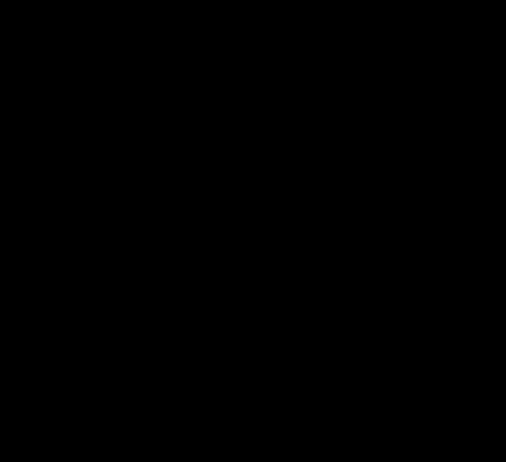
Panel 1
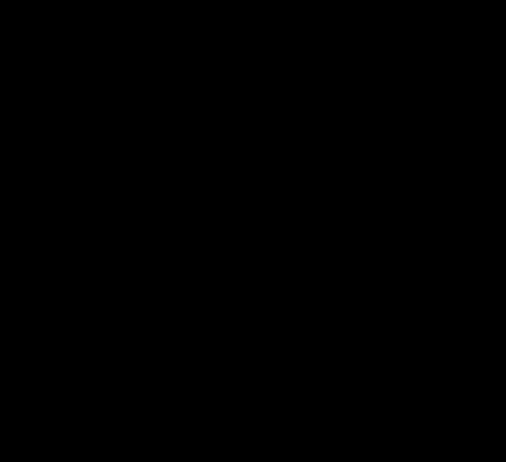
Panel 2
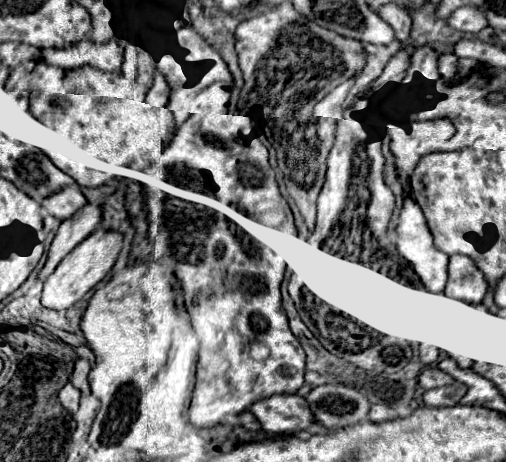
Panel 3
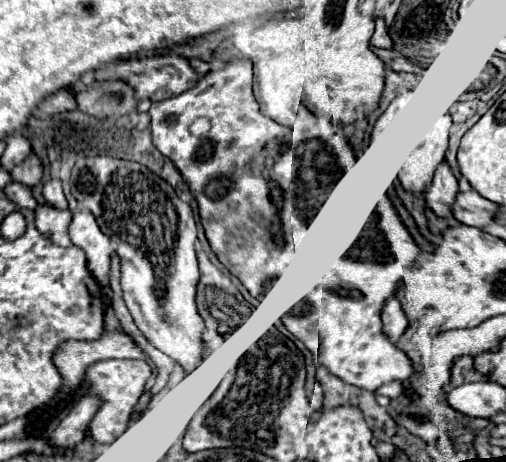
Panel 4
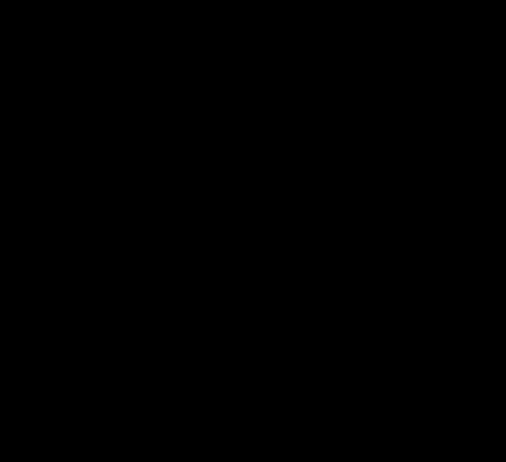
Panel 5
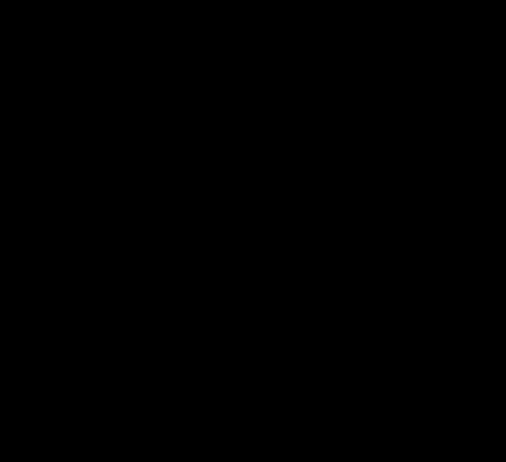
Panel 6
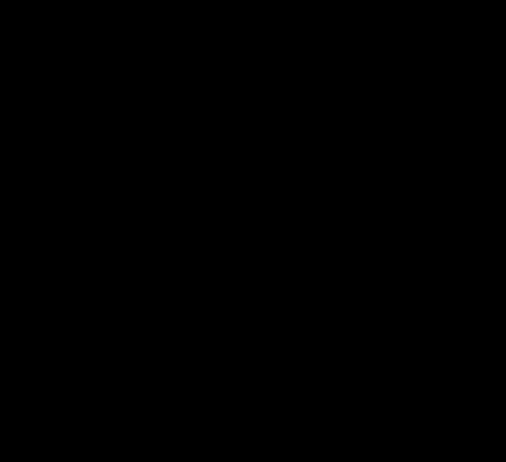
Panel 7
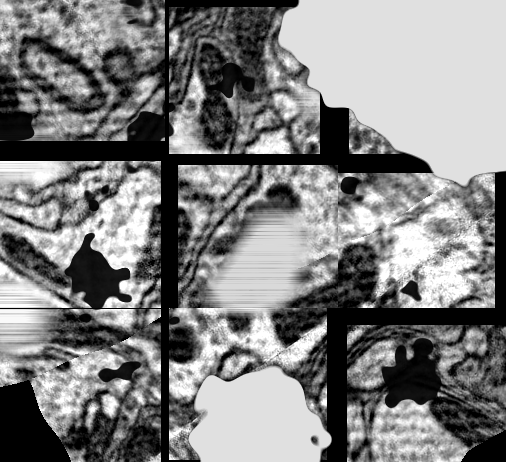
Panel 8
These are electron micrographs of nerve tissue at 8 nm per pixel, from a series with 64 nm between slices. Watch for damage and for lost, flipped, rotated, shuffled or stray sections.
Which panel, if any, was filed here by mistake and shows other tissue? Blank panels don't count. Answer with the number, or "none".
none

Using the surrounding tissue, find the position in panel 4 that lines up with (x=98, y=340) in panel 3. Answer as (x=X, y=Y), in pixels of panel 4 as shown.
(x=368, y=64)

